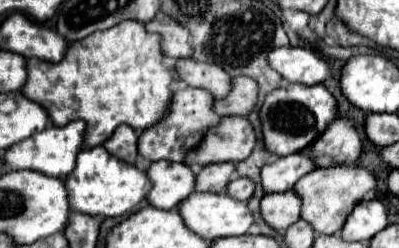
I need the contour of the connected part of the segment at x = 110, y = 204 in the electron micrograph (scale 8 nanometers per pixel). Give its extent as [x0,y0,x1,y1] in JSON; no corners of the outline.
[64,146,150,216]

